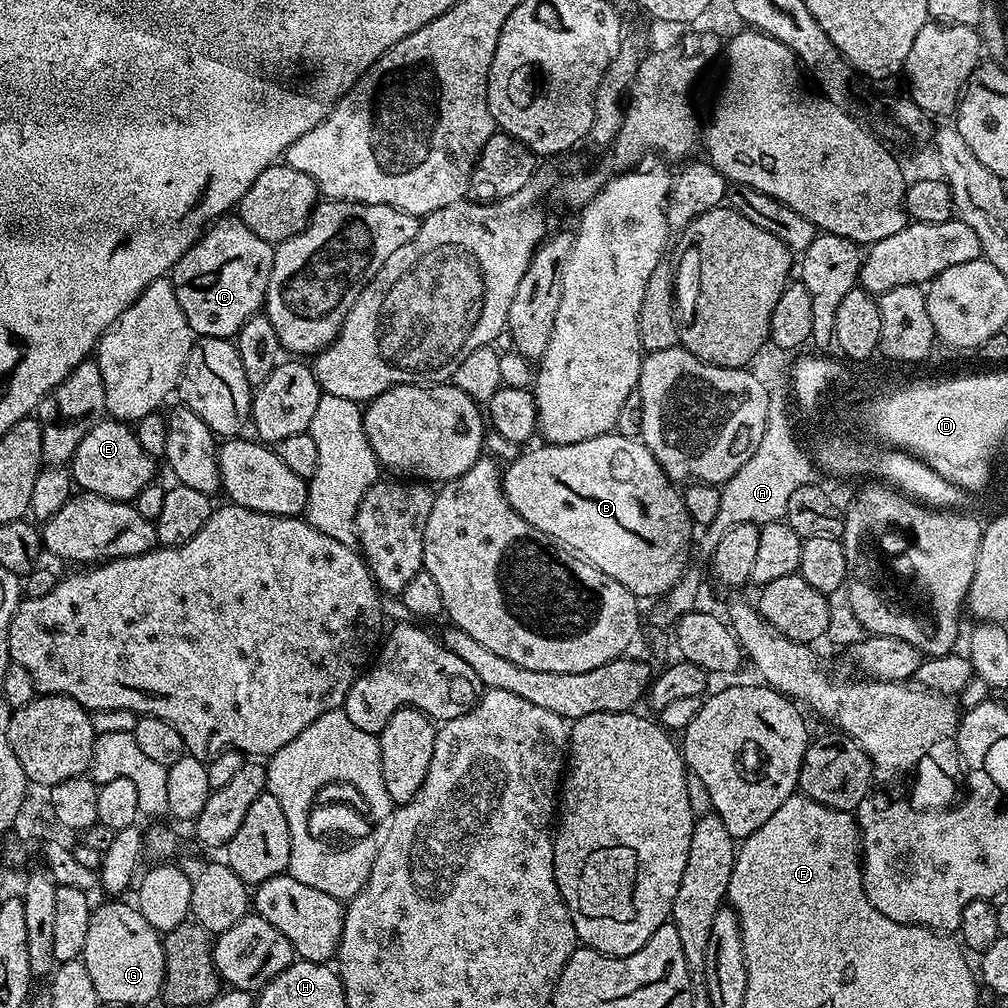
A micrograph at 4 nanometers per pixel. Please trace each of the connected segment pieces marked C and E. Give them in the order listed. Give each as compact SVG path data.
M225 214L215 221L201 236L193 248L186 250L182 258L170 273L174 286L174 294L178 298L178 306L182 306L182 314L186 314L186 322L197 337L209 336L227 340L235 337L249 318L257 315L265 307L270 282L270 270L274 266L274 248L267 244L250 226L240 221L239 215Z
M105 418L100 423L93 426L78 442L78 450L72 455L70 461L70 475L77 489L85 492L92 492L95 496L101 496L107 500L123 500L125 502L135 501L137 494L146 487L147 484L153 483L156 472L157 461L138 446L138 438L135 431L127 423Z

